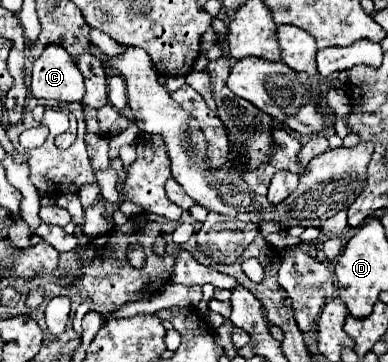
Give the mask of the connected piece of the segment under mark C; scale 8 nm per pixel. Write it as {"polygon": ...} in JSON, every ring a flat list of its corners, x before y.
{"polygon":[[51,44,33,64,31,92,35,98,53,98,57,102,81,102,85,96,85,84,73,58]]}

